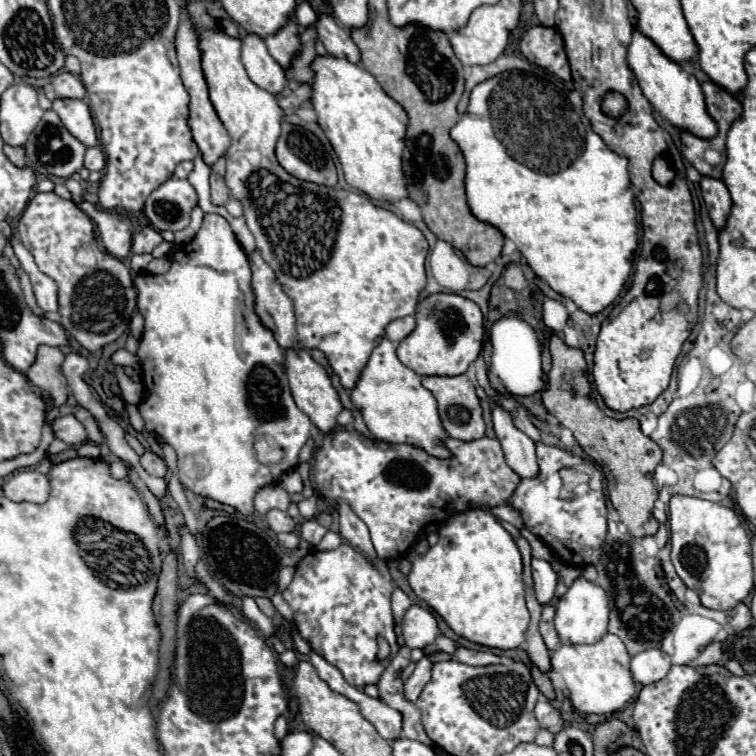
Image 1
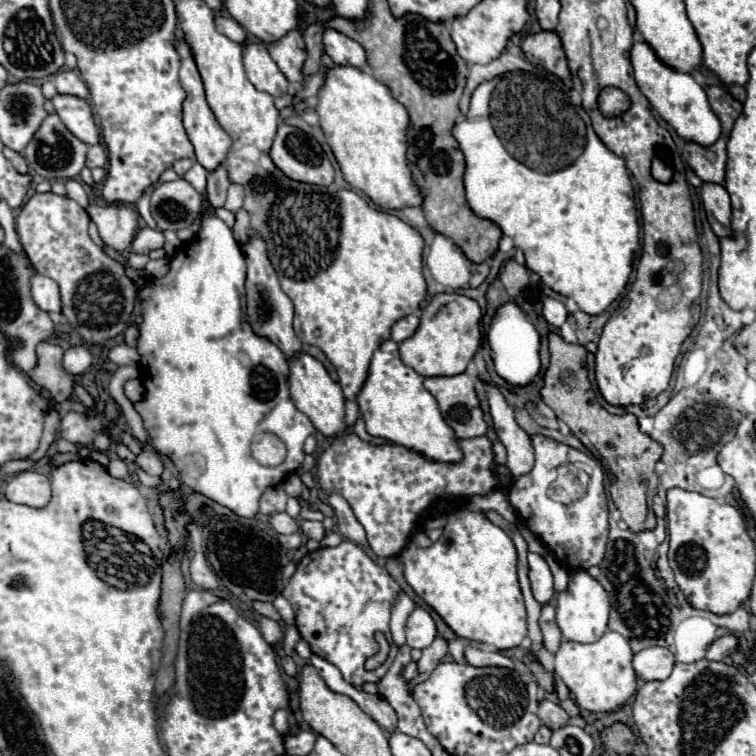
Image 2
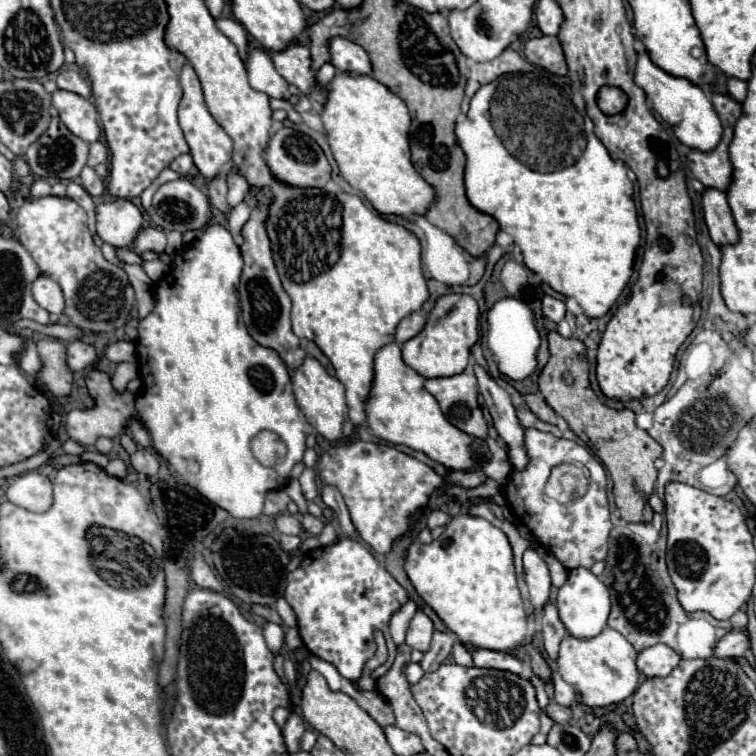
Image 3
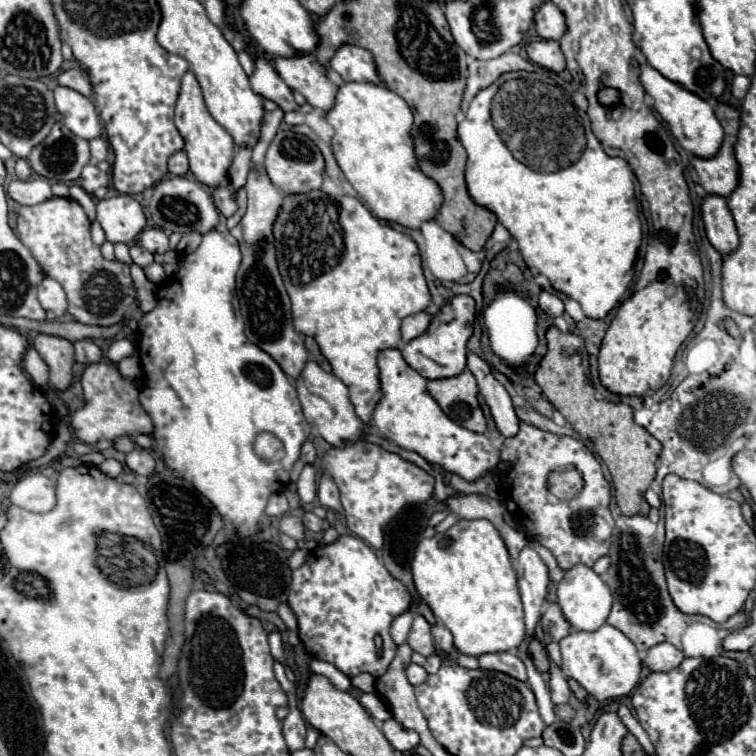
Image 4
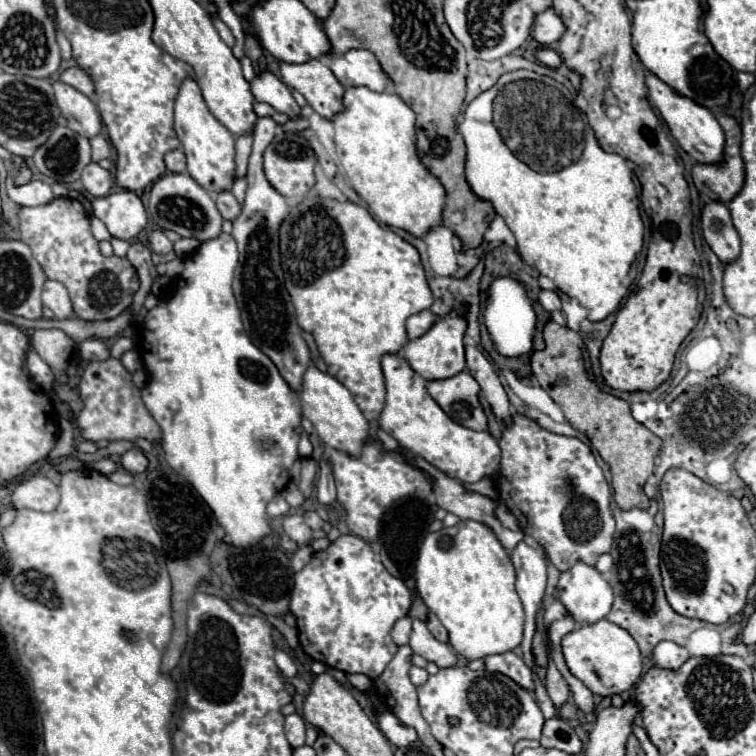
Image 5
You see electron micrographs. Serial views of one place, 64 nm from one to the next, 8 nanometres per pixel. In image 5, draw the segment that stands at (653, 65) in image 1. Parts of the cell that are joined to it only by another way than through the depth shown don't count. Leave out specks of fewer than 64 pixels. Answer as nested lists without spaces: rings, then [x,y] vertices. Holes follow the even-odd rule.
[[[646,74],[646,86],[650,92],[650,100],[666,120],[672,136],[680,144],[680,148],[692,156],[698,164],[720,164],[724,160],[724,132],[714,118],[714,114],[702,106],[698,106],[694,100],[676,94],[672,88],[668,88],[664,82],[660,82],[654,74]]]

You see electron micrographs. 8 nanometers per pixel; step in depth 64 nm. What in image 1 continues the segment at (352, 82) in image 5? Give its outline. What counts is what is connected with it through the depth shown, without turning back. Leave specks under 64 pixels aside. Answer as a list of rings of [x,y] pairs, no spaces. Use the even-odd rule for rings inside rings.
[[[326,14],[320,16],[316,30],[318,30],[320,42],[324,44],[324,48],[328,50],[330,56],[344,58],[354,64],[360,62],[360,50],[354,44],[354,40],[350,38],[350,32],[344,26],[340,26],[332,16],[326,16]]]

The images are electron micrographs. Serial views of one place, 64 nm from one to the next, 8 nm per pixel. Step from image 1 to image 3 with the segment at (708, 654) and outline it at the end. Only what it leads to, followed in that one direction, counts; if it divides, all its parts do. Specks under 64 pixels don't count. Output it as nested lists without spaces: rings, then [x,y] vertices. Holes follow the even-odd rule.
[[[732,630],[728,632],[718,644],[716,644],[716,656],[718,658],[736,658],[736,656],[744,656],[744,652],[748,650],[750,642],[748,642],[748,634],[744,630]]]

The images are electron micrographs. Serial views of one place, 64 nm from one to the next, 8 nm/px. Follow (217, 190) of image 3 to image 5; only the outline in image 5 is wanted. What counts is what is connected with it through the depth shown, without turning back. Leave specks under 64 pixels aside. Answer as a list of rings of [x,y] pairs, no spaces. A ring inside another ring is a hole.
[[[220,192],[220,194],[214,196],[214,200],[216,200],[216,206],[218,206],[218,210],[220,210],[220,214],[222,214],[224,220],[230,220],[230,222],[236,220],[236,216],[242,210],[242,206],[232,196],[232,192]]]

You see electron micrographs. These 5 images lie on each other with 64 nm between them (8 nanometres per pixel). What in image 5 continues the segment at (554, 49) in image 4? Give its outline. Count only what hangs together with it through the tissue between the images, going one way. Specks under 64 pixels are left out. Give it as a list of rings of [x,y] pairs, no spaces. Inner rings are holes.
[[[540,48],[540,50],[536,52],[536,58],[538,58],[542,64],[550,66],[550,68],[558,68],[558,66],[562,64],[560,56],[558,56],[552,48]]]

